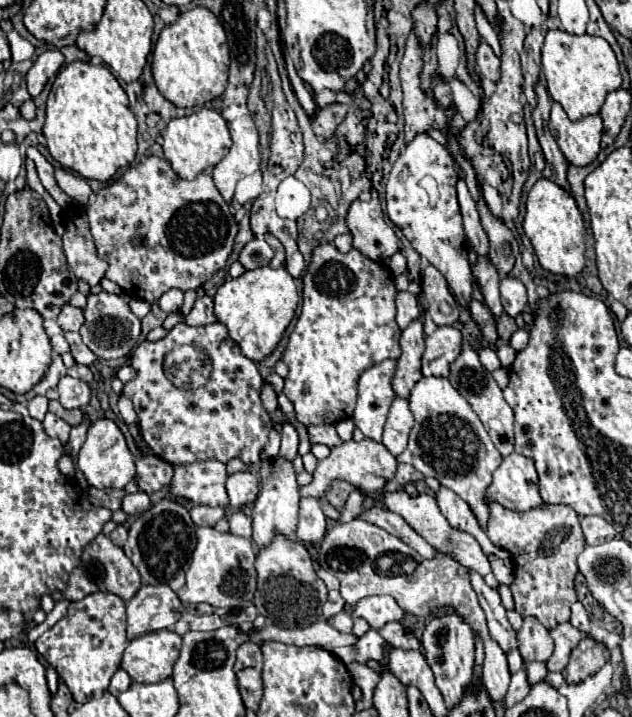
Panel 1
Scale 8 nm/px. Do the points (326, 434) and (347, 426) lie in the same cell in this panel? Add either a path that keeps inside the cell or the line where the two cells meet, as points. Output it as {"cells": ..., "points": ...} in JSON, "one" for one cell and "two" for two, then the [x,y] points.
{"cells":"two","points":[[335,424],[336,431],[338,432],[338,435],[342,438],[343,442]]}

